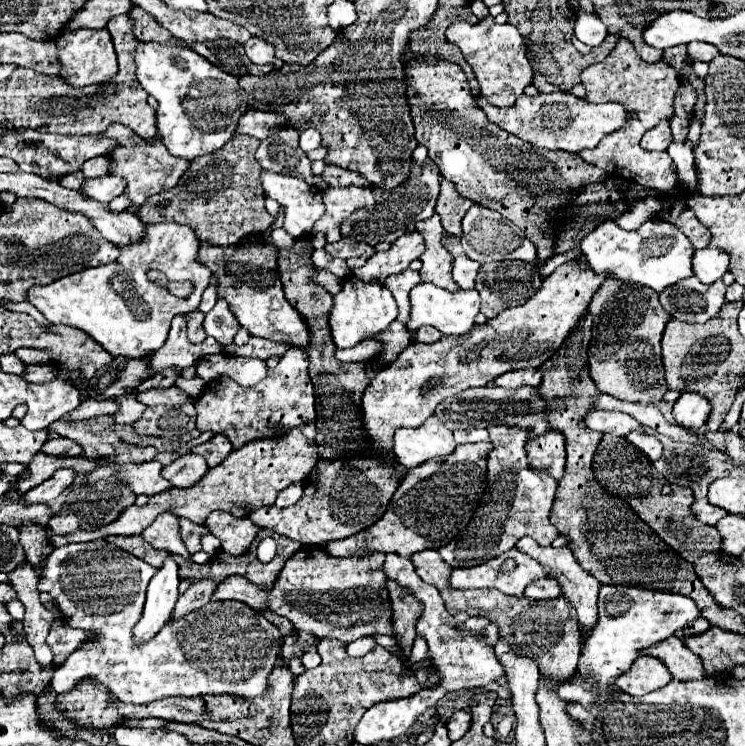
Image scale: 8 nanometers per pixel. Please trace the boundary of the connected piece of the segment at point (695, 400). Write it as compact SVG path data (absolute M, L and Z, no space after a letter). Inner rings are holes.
M683 393L675 401L673 419L679 425L697 431L699 427L705 425L707 417L709 417L709 411L711 411L711 405L703 395L699 395L699 393Z

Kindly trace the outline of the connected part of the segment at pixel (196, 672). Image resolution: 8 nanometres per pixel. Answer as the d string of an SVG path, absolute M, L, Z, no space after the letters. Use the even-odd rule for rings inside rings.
M99 539L93 543L75 543L65 545L63 549L53 549L43 557L39 565L39 583L37 589L49 593L67 625L73 629L85 631L89 637L79 645L67 661L57 667L51 687L57 693L69 693L83 679L91 679L97 685L103 685L109 695L121 703L143 705L163 697L173 695L233 695L241 699L255 699L269 691L269 675L279 659L283 637L277 625L267 621L263 613L251 609L241 601L211 601L203 609L191 611L187 617L169 621L161 631L147 643L135 645L133 627L137 625L143 605L147 583L153 577L153 567L139 557Z

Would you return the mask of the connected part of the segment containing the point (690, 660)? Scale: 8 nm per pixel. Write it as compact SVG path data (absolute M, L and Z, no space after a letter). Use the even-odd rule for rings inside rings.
M677 635L667 637L659 645L651 647L651 649L645 649L643 653L661 659L667 665L667 669L671 671L673 679L691 681L691 679L709 677L707 671L705 671L705 667L703 667L703 661Z

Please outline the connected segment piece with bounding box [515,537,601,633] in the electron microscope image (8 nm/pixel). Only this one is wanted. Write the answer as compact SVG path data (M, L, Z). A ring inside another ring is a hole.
M523 537L515 547L521 549L523 553L531 555L533 559L537 559L543 567L547 567L545 571L547 571L551 577L555 577L555 579L559 581L559 585L563 585L563 595L571 601L571 605L573 605L575 611L577 611L577 617L579 617L581 627L589 633L589 631L595 627L595 623L597 623L597 593L599 593L601 583L599 583L591 573L587 573L585 569L581 569L581 565L575 561L575 557L573 557L573 553L571 553L569 547L559 547L559 549L541 547L541 545L537 545L531 537Z

